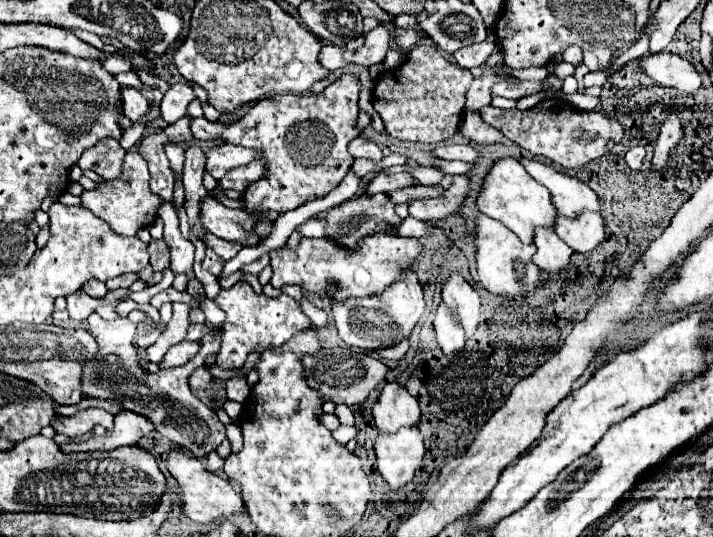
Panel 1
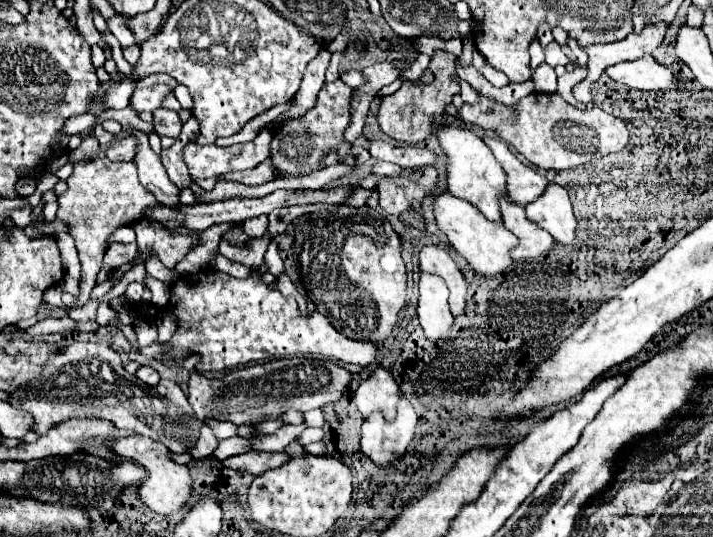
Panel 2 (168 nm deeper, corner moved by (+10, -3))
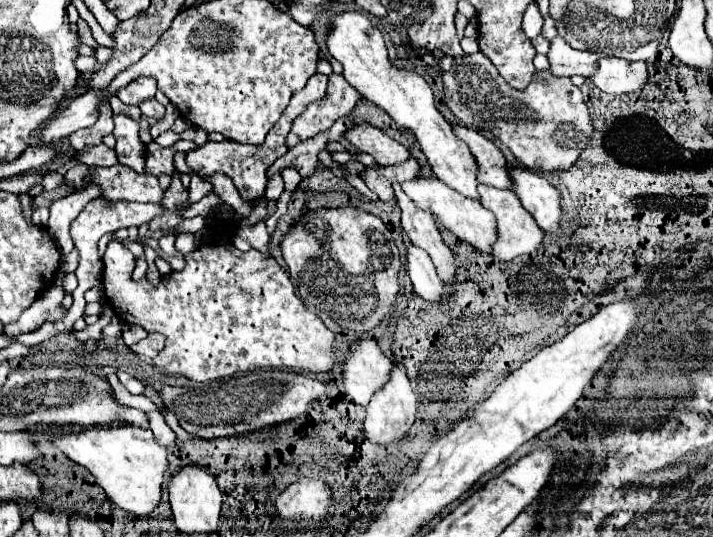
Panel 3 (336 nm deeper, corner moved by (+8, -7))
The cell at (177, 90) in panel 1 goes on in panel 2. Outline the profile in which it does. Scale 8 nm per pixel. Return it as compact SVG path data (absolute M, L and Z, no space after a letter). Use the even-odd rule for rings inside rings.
M157 83L157 85L149 87L149 89L135 89L133 95L131 95L131 107L135 111L139 111L139 113L141 111L153 113L153 111L163 107L163 99L167 95L171 95L171 93L173 93L173 89L167 87L165 83Z

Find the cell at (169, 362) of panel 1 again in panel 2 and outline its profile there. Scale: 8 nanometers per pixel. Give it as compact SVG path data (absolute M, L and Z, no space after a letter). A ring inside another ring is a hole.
M139 367L137 369L137 373L135 373L135 377L137 379L141 379L143 383L147 383L147 385L157 385L157 381L161 379L161 375L155 371L155 369L151 369L151 367Z

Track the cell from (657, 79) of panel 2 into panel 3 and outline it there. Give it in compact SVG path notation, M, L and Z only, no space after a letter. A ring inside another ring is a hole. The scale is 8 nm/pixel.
M603 57L597 63L595 75L589 81L611 95L637 93L647 83L647 67L643 61L627 61L617 57Z

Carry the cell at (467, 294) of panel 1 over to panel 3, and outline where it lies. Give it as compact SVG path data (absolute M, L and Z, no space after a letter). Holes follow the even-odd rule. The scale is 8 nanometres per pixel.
M393 183L395 189L395 197L397 197L397 205L401 207L401 225L407 231L407 235L411 237L411 241L425 249L429 253L429 257L433 259L437 273L443 281L451 281L451 277L455 275L455 255L449 251L449 247L445 247L439 227L435 223L435 215L427 209L419 209L401 189L399 183Z

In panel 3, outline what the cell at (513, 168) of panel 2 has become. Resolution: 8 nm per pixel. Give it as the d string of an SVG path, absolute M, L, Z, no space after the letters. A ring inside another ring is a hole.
M451 123L451 127L455 135L471 147L471 153L475 155L475 163L477 163L479 183L491 185L497 189L511 189L513 181L509 177L509 167L501 149L481 133L473 131L471 127L463 127L457 123Z

